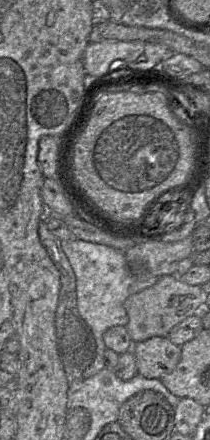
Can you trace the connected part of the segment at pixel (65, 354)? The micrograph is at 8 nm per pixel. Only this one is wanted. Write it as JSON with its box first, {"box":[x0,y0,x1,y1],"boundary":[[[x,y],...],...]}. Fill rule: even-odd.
{"box":[38,216,107,389],"boundary":[[[45,216],[39,223],[38,235],[60,274],[60,292],[55,313],[55,329],[57,350],[62,362],[70,389],[77,389],[87,378],[94,376],[105,368],[104,352],[107,349],[103,343],[103,350],[99,351],[95,337],[89,325],[80,316],[77,309],[76,277],[74,271],[61,247],[61,241],[47,228]]]}

